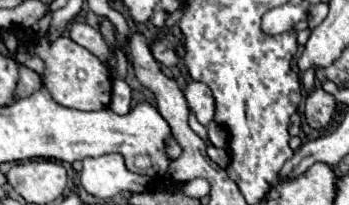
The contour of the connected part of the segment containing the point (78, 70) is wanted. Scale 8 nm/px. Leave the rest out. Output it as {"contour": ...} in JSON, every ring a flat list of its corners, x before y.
{"contour":[[59,36,55,40,35,40,29,44,29,50,45,62,41,76,41,84,47,86,53,100,61,106,77,108,77,110,101,110,111,102,111,72,109,68,87,48,73,42,69,36]]}

